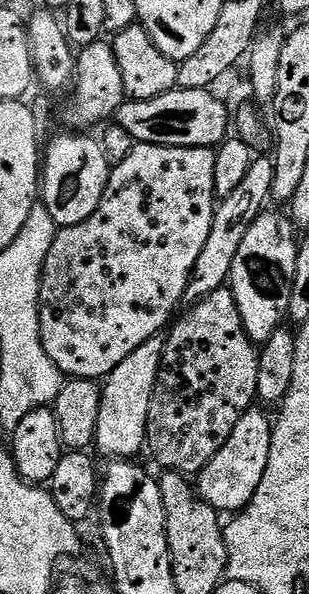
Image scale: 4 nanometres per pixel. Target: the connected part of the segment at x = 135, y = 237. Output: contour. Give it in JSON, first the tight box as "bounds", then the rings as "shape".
{"bounds":[38,142,217,379],"shape":[[[139,142],[132,148],[132,152],[128,152],[128,156],[123,162],[117,163],[117,165],[111,169],[110,179],[106,185],[106,191],[100,200],[100,204],[96,208],[96,212],[92,212],[92,216],[88,216],[88,220],[84,220],[80,224],[76,224],[75,226],[63,226],[59,229],[56,240],[52,240],[52,248],[46,253],[46,263],[42,269],[42,287],[40,288],[40,304],[38,307],[40,308],[40,336],[42,337],[42,343],[44,344],[44,352],[48,352],[48,356],[52,356],[56,368],[60,368],[67,379],[105,379],[106,375],[114,371],[116,364],[120,364],[120,360],[124,360],[124,356],[132,356],[132,352],[136,352],[136,348],[140,348],[140,344],[144,344],[144,340],[159,337],[159,335],[171,325],[172,319],[175,317],[174,309],[180,304],[183,305],[186,297],[186,286],[190,283],[190,273],[192,272],[192,268],[196,264],[197,258],[200,257],[200,252],[204,248],[204,244],[208,241],[208,232],[212,232],[212,220],[214,219],[214,211],[216,209],[216,195],[213,182],[213,176],[216,171],[216,160],[217,156],[215,151],[204,146],[157,146],[156,144]]]}

